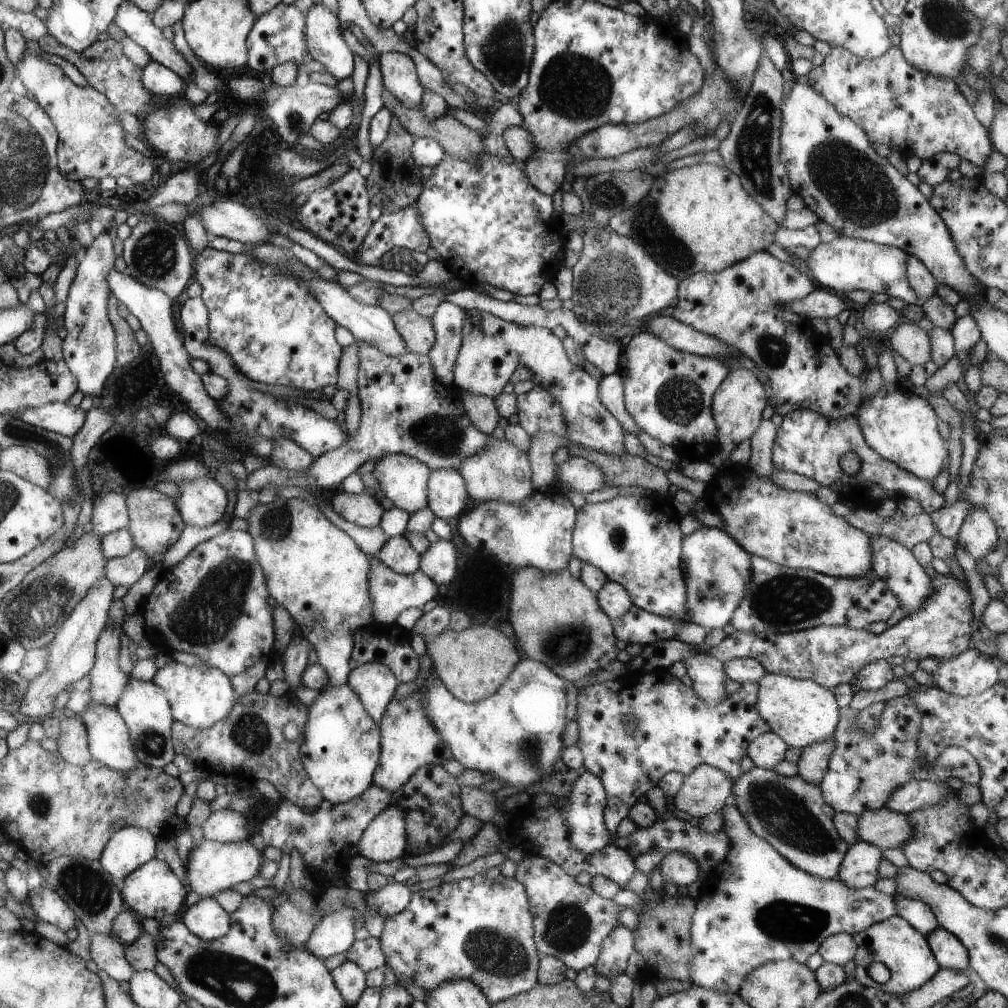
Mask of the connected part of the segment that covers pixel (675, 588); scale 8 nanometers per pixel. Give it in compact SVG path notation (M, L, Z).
M651 493L644 496L619 495L612 500L586 503L577 510L576 526L573 530L573 555L581 562L601 569L610 581L627 589L636 608L684 623L680 618L688 611L688 585L685 583L682 568L681 548L684 546L685 536L680 530L680 518L681 515L671 501Z

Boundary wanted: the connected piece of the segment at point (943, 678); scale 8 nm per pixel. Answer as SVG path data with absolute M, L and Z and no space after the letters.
M966 649L952 660L939 662L938 670L933 675L934 682L950 694L962 697L977 695L1000 682L1000 663L978 649Z

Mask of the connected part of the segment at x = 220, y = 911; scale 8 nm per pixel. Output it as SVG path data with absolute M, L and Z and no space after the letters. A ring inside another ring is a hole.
M200 897L198 902L186 908L182 917L186 928L206 942L224 936L233 923L233 917L214 900L214 897Z

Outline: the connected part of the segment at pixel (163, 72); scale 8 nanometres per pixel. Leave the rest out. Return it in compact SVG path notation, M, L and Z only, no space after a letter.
M154 60L143 65L145 67L144 76L142 76L144 85L157 98L185 96L187 85L173 69L166 68L165 65L158 64Z

